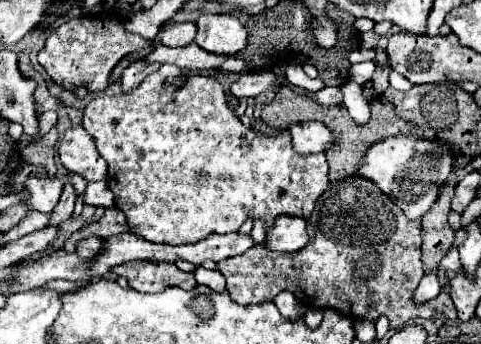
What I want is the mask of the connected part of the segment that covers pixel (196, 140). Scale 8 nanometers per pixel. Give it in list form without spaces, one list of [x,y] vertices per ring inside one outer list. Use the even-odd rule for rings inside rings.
[[[162,65],[156,73],[148,75],[142,85],[138,87],[138,91],[132,91],[132,95],[98,95],[94,97],[86,109],[84,109],[84,119],[82,119],[82,127],[92,135],[96,151],[106,159],[108,163],[108,177],[106,177],[106,185],[108,189],[114,193],[114,205],[118,209],[124,211],[126,215],[126,223],[130,233],[140,235],[152,243],[170,243],[170,245],[180,245],[180,243],[196,243],[200,239],[206,239],[212,233],[232,233],[238,231],[240,225],[250,217],[250,219],[264,219],[266,227],[270,227],[274,223],[274,219],[278,215],[294,215],[294,217],[302,217],[308,219],[308,215],[312,213],[312,207],[316,203],[316,199],[324,193],[324,189],[328,187],[328,163],[326,163],[326,155],[324,153],[312,153],[312,155],[298,155],[292,149],[292,141],[288,131],[282,131],[276,137],[266,137],[256,133],[254,129],[246,127],[236,115],[234,111],[228,107],[226,103],[226,95],[224,89],[220,87],[220,83],[212,77],[204,77],[204,75],[196,75],[190,73],[186,75],[180,67],[176,65]],[[176,79],[182,79],[182,85],[174,85]]]

